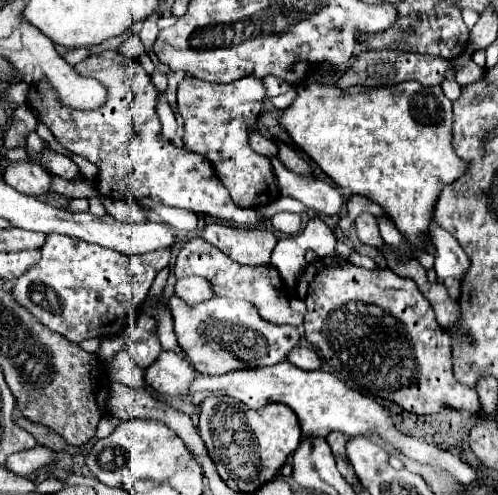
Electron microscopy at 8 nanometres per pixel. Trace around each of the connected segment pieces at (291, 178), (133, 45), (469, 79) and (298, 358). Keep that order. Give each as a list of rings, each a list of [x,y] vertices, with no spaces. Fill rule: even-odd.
[[[276,157],[270,159],[276,171],[276,181],[278,187],[282,191],[282,195],[292,195],[298,201],[302,201],[308,209],[316,211],[316,213],[324,213],[324,215],[338,215],[342,205],[344,205],[344,197],[338,191],[338,187],[324,183],[320,179],[306,179],[302,175],[296,175],[292,171],[288,171]]]
[[[130,31],[130,37],[124,41],[124,45],[120,47],[120,51],[122,51],[126,57],[132,57],[132,59],[136,59],[140,53],[146,51],[144,45],[142,45],[142,41],[140,41],[138,31]]]
[[[458,57],[454,61],[458,65],[458,73],[456,73],[456,81],[464,87],[468,83],[474,83],[476,79],[482,77],[482,69],[470,59],[470,57]]]
[[[294,347],[288,353],[286,361],[290,361],[292,365],[296,365],[296,367],[300,367],[304,371],[316,371],[322,365],[320,355],[314,349],[310,349],[310,347]]]

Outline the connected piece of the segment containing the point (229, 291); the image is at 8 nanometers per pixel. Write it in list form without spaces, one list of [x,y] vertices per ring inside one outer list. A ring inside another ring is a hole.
[[[194,237],[190,241],[184,243],[184,247],[178,253],[176,259],[176,277],[186,277],[186,275],[198,275],[204,277],[212,283],[212,289],[216,295],[228,297],[228,299],[244,299],[250,301],[258,313],[262,315],[262,319],[270,321],[270,323],[288,323],[288,325],[302,325],[302,315],[294,313],[290,309],[290,301],[284,289],[284,283],[278,275],[278,271],[272,265],[266,267],[248,267],[248,265],[240,265],[236,261],[232,261],[228,255],[224,255],[220,249],[216,249],[214,245],[210,245],[208,241],[204,241],[202,237]]]

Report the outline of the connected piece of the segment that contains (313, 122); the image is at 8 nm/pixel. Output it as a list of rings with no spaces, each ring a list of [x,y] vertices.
[[[306,83],[298,87],[298,97],[280,113],[280,125],[292,141],[318,163],[318,167],[344,191],[364,195],[376,201],[394,221],[398,231],[418,249],[428,239],[428,223],[436,199],[444,185],[458,179],[466,165],[452,149],[452,101],[442,93],[442,87],[424,87],[424,93],[406,95],[384,87],[346,87]]]

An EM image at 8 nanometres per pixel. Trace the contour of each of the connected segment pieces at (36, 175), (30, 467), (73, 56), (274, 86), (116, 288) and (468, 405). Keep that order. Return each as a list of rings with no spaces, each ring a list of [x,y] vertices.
[[[18,161],[10,167],[6,167],[4,181],[20,193],[34,195],[34,197],[42,197],[42,195],[46,197],[46,195],[50,195],[52,175],[36,163]]]
[[[38,445],[34,449],[28,449],[28,451],[18,451],[18,453],[12,453],[8,455],[4,467],[16,475],[30,475],[46,465],[50,465],[52,461],[56,459],[56,453],[44,445]]]
[[[78,48],[72,49],[64,55],[64,59],[70,65],[75,66],[77,63],[83,61],[90,55],[89,49]]]
[[[276,77],[264,79],[264,87],[266,87],[266,95],[268,95],[268,97],[282,95],[282,93],[286,93],[286,91],[292,89],[290,83],[284,83],[284,79],[276,79]]]
[[[48,235],[42,251],[42,259],[28,269],[22,277],[16,279],[12,287],[12,297],[16,303],[20,303],[26,311],[30,311],[42,325],[48,329],[64,335],[66,339],[78,343],[82,339],[96,337],[99,339],[110,337],[110,323],[126,313],[132,305],[140,305],[146,297],[148,289],[152,287],[152,281],[156,273],[168,265],[170,251],[152,251],[148,255],[120,255],[120,251],[112,251],[108,247],[100,247],[86,241],[76,241],[66,235]]]
[[[326,257],[310,263],[298,279],[296,295],[306,301],[308,313],[304,317],[306,339],[326,359],[334,373],[348,385],[356,387],[376,399],[388,399],[402,409],[416,415],[436,415],[440,409],[450,407],[456,411],[478,413],[480,399],[474,387],[460,383],[452,371],[452,339],[436,323],[434,311],[418,291],[416,283],[398,277],[390,269],[370,271],[350,265],[342,257]]]

